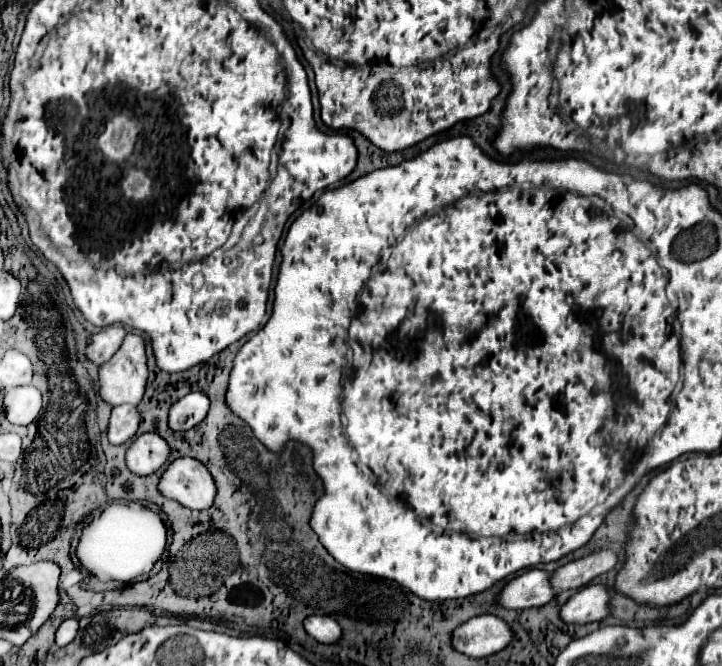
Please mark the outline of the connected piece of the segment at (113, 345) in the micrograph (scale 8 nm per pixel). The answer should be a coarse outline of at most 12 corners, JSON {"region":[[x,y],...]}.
{"region":[[122,325],[90,337],[86,357],[98,365],[118,351],[126,331]]}

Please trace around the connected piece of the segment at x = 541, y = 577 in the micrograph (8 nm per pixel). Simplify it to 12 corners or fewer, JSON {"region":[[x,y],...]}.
{"region":[[530,569],[500,593],[506,609],[542,607],[556,597],[552,573]]}

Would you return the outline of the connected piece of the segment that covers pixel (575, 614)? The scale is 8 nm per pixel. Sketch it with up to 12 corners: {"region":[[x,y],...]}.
{"region":[[588,585],[560,609],[564,623],[602,621],[610,589]]}

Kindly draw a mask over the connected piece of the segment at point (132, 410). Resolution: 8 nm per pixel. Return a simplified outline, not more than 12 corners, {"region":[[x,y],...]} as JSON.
{"region":[[114,407],[110,443],[124,445],[138,431],[138,407]]}

